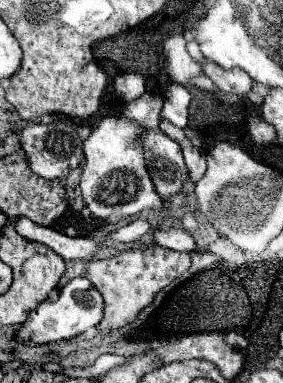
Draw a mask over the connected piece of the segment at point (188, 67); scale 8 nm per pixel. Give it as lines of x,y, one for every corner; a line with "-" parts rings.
184,35
168,37
164,43
164,55
166,55
166,73
174,83
188,87
190,81
202,73
198,61
194,61
186,51

